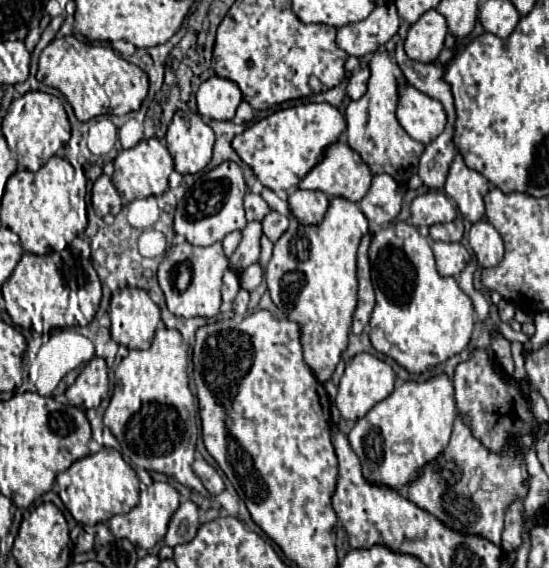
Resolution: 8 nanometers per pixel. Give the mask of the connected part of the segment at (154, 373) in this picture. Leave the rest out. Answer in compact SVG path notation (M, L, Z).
M160 327L156 331L150 349L130 351L128 357L124 357L122 363L116 367L116 387L108 409L104 411L104 425L118 439L124 459L128 459L134 467L164 473L180 481L184 487L198 491L202 497L210 497L202 481L192 471L196 437L198 437L198 429L194 427L194 417L190 413L192 405L194 405L194 397L190 393L188 378L188 345L184 343L180 331Z

